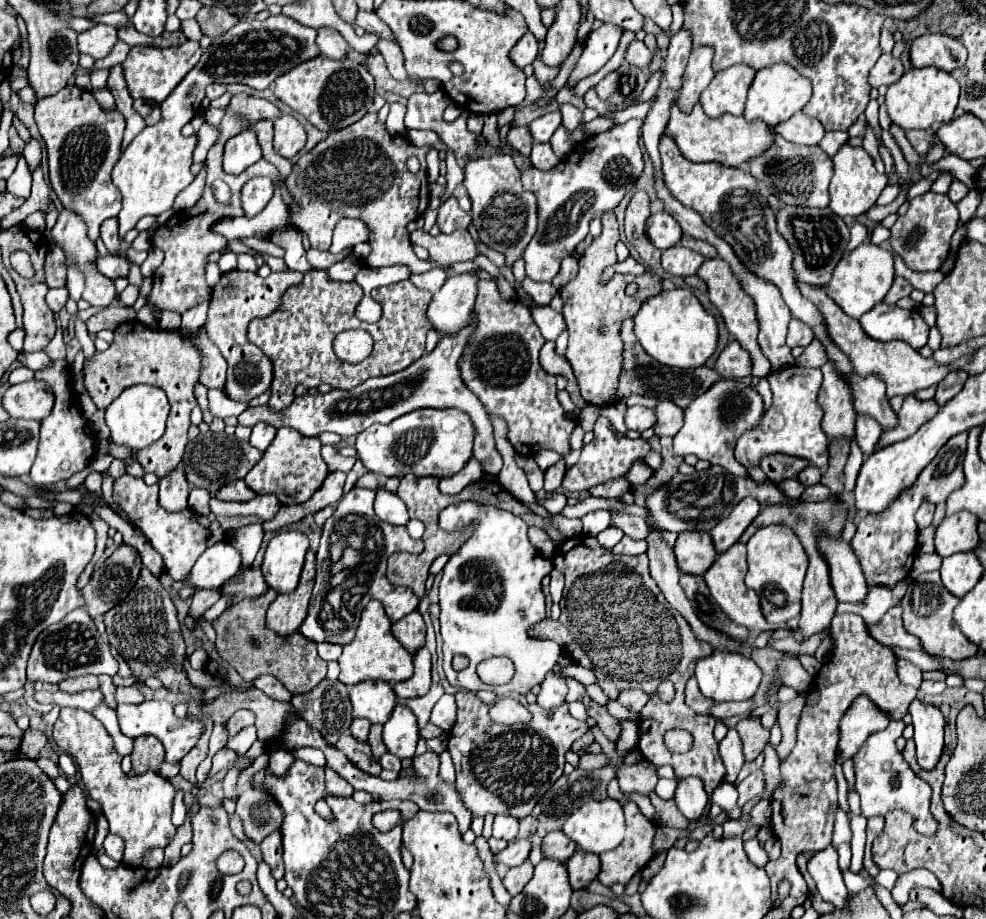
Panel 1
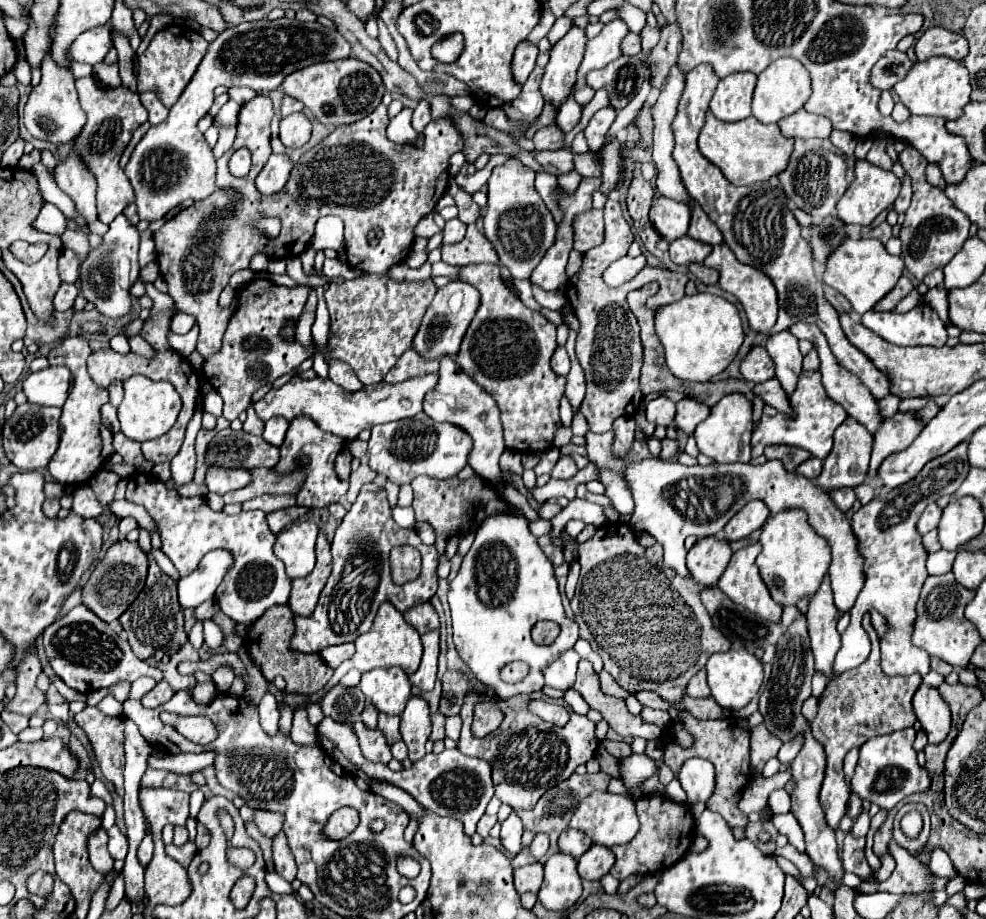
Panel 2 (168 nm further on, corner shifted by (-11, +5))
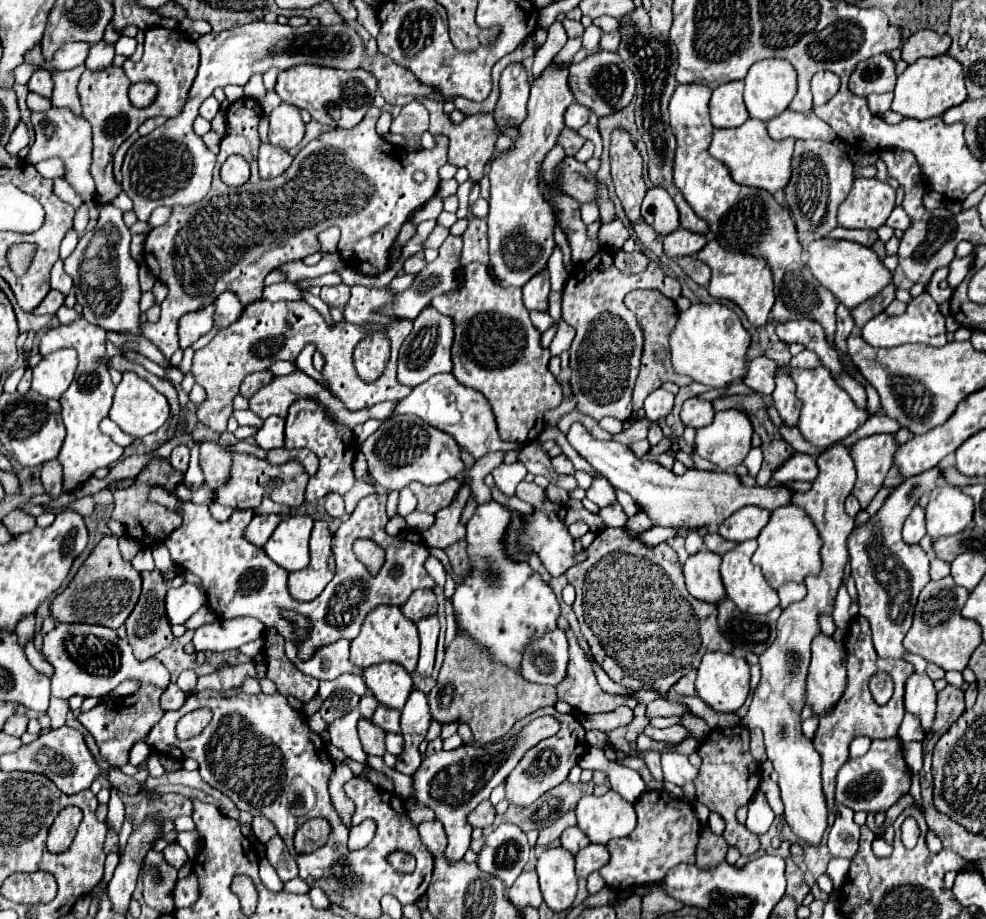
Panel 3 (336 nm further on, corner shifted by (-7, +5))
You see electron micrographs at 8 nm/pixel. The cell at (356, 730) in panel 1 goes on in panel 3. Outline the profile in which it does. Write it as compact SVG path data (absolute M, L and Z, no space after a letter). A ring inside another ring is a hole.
M367 692L361 700L359 700L359 704L357 704L357 708L359 708L359 712L361 712L361 716L363 718L371 718L373 716L373 712L375 712L375 708L377 708L377 700L375 700L375 696L371 696L371 692Z

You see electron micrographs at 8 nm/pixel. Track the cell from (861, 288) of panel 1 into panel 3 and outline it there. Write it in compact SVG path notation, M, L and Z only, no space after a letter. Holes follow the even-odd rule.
M831 238L813 240L809 244L809 270L847 308L863 304L891 282L891 272L883 266L873 248L849 240L831 240Z

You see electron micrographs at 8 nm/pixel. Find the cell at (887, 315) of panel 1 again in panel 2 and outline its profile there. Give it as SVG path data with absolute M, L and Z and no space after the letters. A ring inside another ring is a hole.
M925 302L905 314L871 310L863 314L861 322L883 340L897 346L943 346L947 342L943 322Z

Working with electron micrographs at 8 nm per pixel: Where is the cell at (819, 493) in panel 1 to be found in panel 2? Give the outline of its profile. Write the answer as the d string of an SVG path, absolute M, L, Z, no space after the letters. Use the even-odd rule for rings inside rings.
M837 488L835 492L829 492L829 496L835 502L835 506L841 508L843 512L847 512L853 506L853 502L855 502L853 488Z

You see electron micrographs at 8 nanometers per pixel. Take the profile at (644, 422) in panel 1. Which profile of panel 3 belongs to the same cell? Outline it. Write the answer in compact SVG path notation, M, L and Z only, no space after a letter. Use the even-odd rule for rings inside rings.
M657 388L653 390L647 398L645 398L645 412L647 412L647 418L657 422L661 418L665 418L671 410L673 410L673 400L675 396L663 388Z

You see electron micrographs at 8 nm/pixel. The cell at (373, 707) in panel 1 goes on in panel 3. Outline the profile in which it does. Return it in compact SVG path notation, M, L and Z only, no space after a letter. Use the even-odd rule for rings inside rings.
M383 662L377 666L369 666L363 672L367 688L375 694L375 698L395 710L401 710L407 702L409 692L413 690L411 676L403 666L393 662Z

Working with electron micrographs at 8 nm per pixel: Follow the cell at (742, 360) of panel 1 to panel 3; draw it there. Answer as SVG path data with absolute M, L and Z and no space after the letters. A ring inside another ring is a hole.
M765 356L753 358L749 362L749 372L747 372L747 378L743 382L749 388L753 388L757 394L769 396L775 390L775 372L777 372L775 360L769 360Z

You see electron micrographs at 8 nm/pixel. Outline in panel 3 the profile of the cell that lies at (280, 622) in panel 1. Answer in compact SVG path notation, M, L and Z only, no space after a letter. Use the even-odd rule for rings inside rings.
M315 520L311 532L311 562L307 568L289 574L289 592L299 602L317 598L335 576L335 560L331 552L329 524Z

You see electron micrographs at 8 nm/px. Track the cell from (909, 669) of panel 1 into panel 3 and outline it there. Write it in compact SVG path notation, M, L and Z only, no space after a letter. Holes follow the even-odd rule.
M931 468L919 476L907 478L901 486L897 486L889 494L877 516L873 516L867 524L855 528L849 534L847 544L849 544L851 576L855 578L857 584L861 614L871 624L873 646L879 658L903 658L903 654L907 652L901 640L911 628L917 596L931 578L929 578L929 556L921 550L921 546L905 544L901 538L901 528L911 508L917 504L917 500L925 494L927 488L935 488L939 478L941 478L939 468ZM893 634L901 634L901 640L895 640Z

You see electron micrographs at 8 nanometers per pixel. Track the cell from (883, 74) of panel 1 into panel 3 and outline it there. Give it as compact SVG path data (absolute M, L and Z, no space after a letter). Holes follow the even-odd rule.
M887 54L873 56L857 64L849 80L849 90L855 96L869 96L871 92L891 92L895 88L895 64Z

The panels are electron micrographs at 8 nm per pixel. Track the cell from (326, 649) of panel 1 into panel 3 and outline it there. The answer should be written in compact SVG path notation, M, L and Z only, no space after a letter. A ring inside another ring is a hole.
M285 639L285 652L301 672L317 680L335 680L341 674L363 674L363 670L349 660L349 640L337 640L319 648L313 658L299 660L293 652L293 642Z

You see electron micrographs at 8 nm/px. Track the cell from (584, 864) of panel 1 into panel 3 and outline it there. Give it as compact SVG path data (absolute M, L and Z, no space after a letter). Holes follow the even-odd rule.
M589 844L575 856L575 860L577 860L577 876L587 878L591 872L601 870L607 864L609 850L607 846L601 844Z

